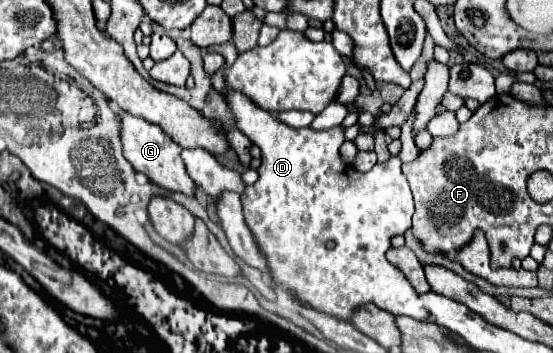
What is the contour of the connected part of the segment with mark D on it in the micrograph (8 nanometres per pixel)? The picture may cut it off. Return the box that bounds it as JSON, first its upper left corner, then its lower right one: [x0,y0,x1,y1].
[226,87,430,321]

